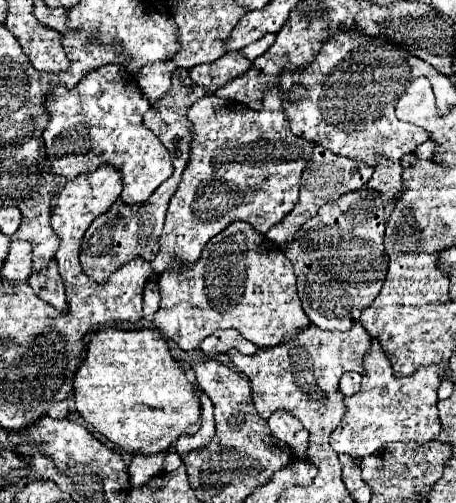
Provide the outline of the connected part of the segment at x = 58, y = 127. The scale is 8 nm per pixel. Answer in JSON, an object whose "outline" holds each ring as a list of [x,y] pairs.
{"outline":[[[110,63],[94,71],[88,71],[78,81],[78,85],[70,89],[70,97],[46,97],[44,109],[48,111],[48,125],[42,133],[42,139],[46,143],[52,173],[72,179],[80,173],[94,171],[100,163],[112,163],[124,173],[124,189],[120,197],[126,203],[146,201],[152,195],[152,191],[172,175],[172,159],[168,149],[152,131],[148,131],[142,125],[142,117],[150,109],[150,103],[142,97],[136,77],[132,77],[122,65]]]}

